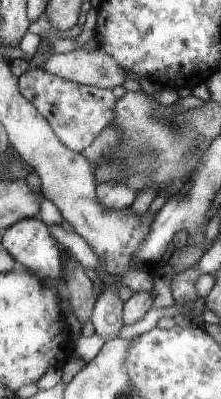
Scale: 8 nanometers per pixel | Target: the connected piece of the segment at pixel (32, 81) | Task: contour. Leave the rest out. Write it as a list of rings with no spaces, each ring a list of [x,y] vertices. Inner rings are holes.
[[[41,67],[22,73],[17,78],[17,86],[22,96],[50,123],[56,136],[74,152],[84,153],[116,116],[117,102],[112,90],[75,83],[50,74]]]

